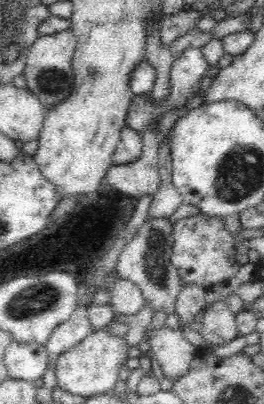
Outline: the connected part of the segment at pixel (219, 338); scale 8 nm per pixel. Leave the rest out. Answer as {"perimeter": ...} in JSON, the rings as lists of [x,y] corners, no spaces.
{"perimeter":[[[218,301],[209,305],[201,321],[202,329],[200,333],[203,335],[207,344],[225,344],[225,342],[229,342],[229,340],[233,340],[233,338],[240,335],[235,320],[235,314],[229,310],[225,301]]]}

